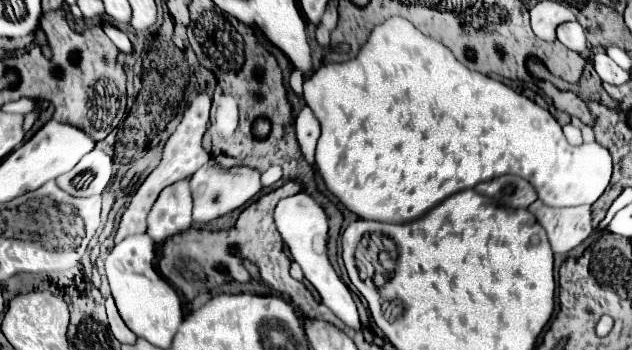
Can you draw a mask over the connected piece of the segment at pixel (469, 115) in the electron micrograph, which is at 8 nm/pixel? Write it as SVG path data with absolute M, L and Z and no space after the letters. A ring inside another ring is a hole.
M388 18L386 24L376 26L374 32L370 34L368 42L364 44L364 48L360 50L360 54L354 60L350 60L350 62L322 62L318 66L318 70L312 74L312 78L304 82L304 98L306 98L306 104L312 108L312 112L316 114L316 118L320 120L320 126L322 126L322 136L320 136L318 146L316 146L316 168L320 168L320 174L322 174L328 190L348 210L356 212L360 218L378 220L378 222L412 222L416 218L422 218L428 210L438 206L442 200L446 200L454 192L472 188L478 182L486 182L490 178L498 178L500 174L522 176L524 180L528 180L534 186L538 198L544 204L554 206L554 208L594 204L610 184L612 158L610 158L610 152L604 146L600 146L598 142L590 142L590 144L582 144L582 146L570 146L568 140L562 134L562 126L556 122L556 118L548 110L540 108L532 100L528 100L522 94L514 92L506 84L490 78L486 74L480 74L480 72L474 72L474 70L466 68L462 62L456 60L456 56L444 44L424 36L406 18Z

